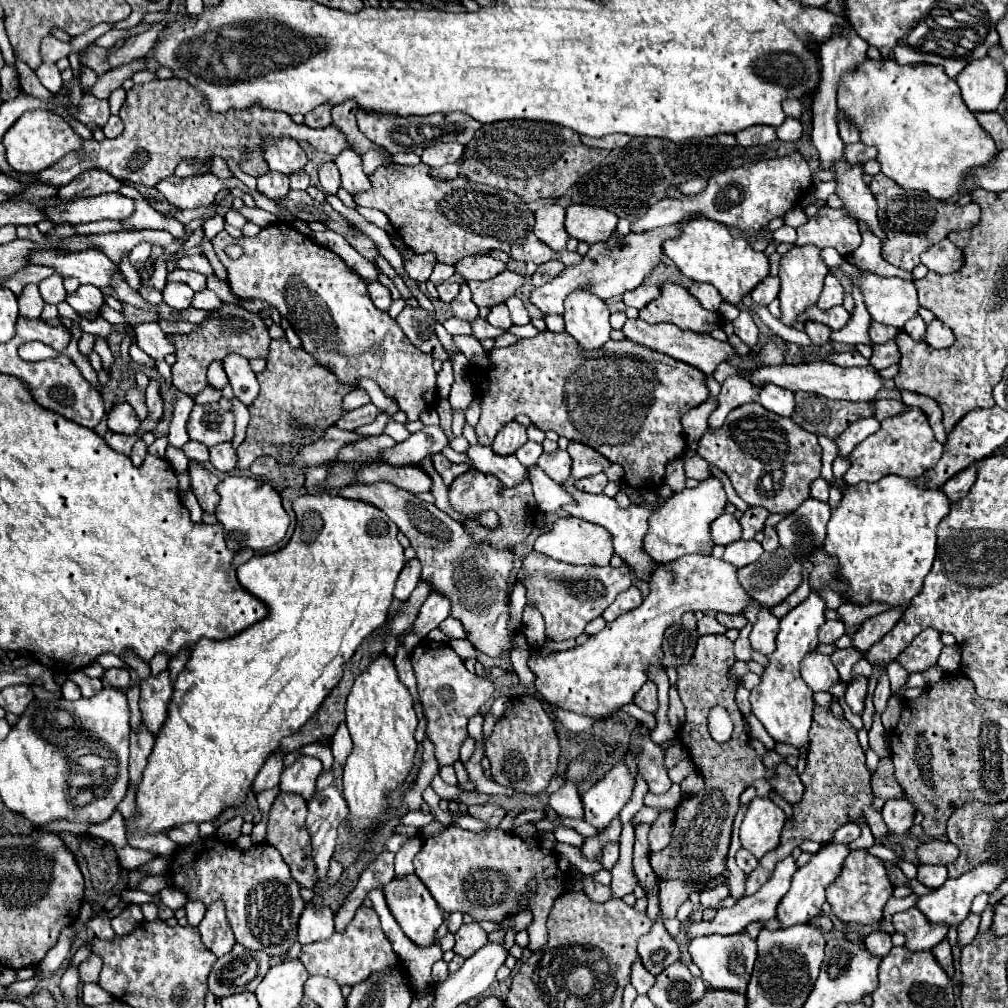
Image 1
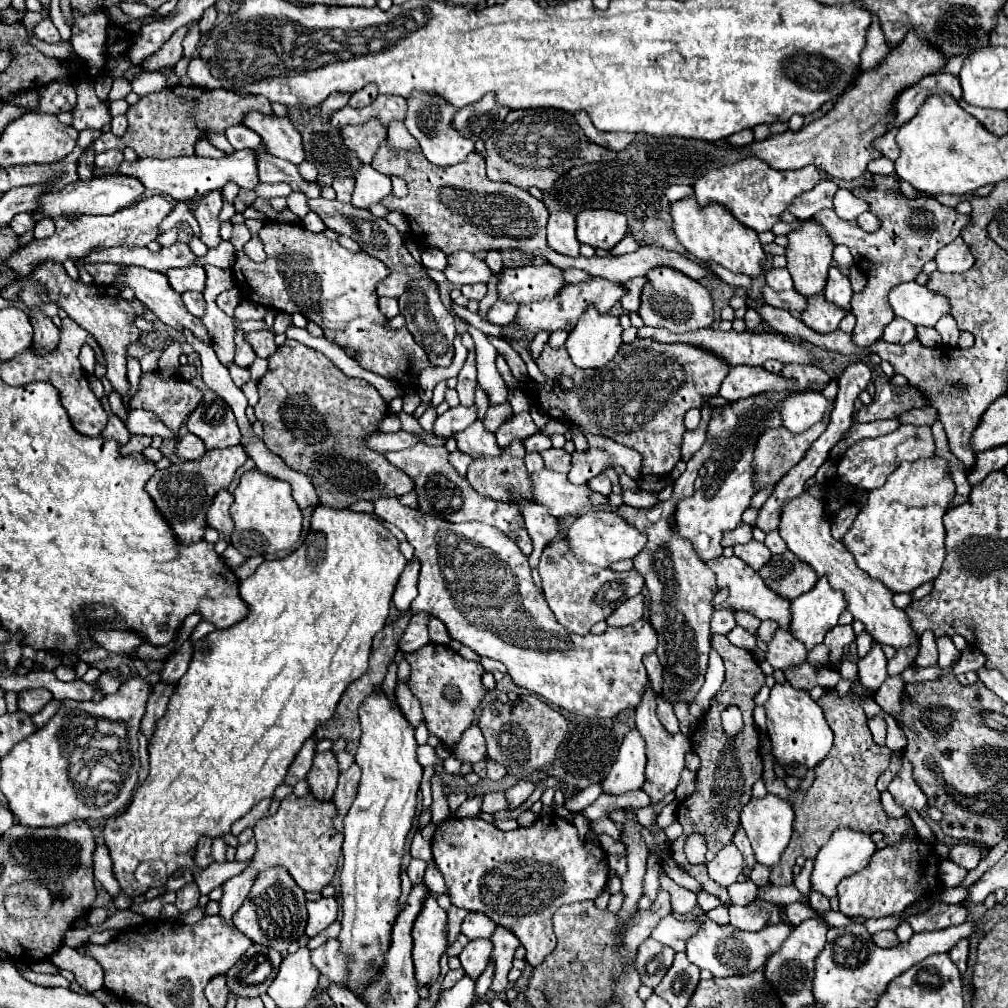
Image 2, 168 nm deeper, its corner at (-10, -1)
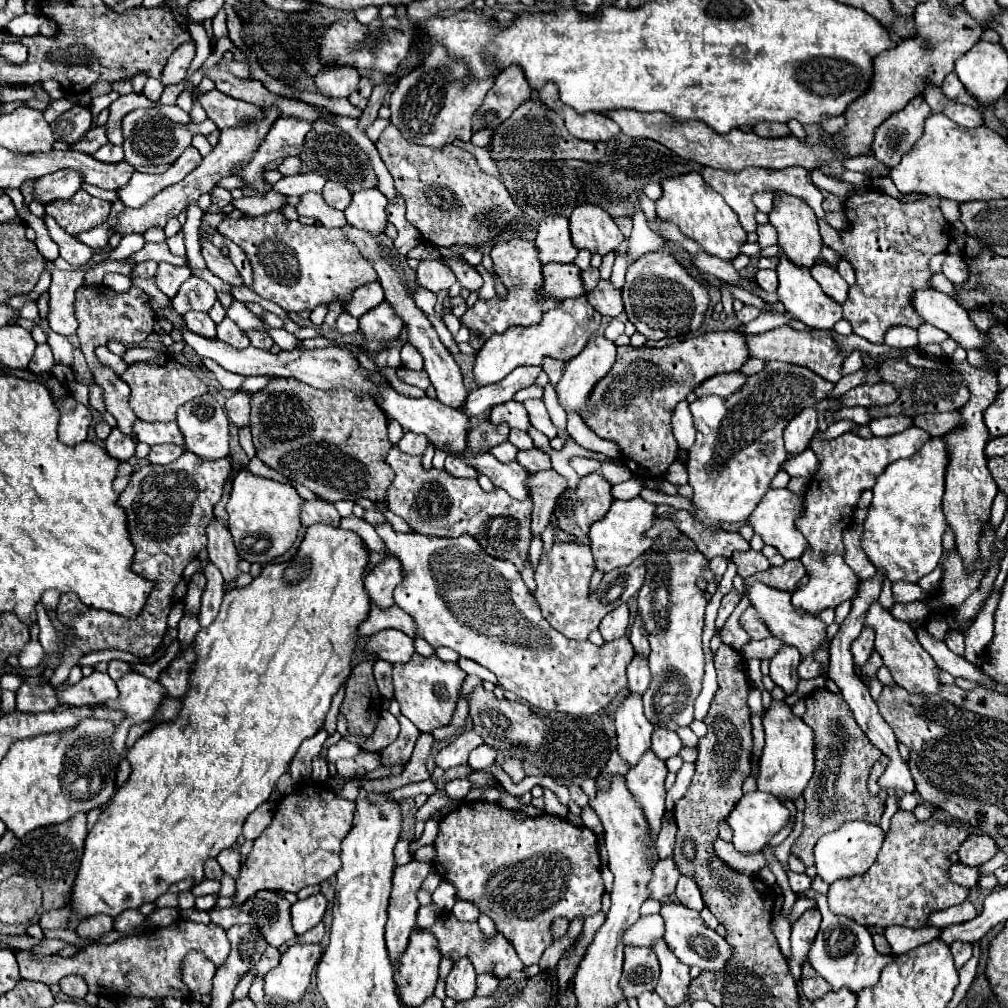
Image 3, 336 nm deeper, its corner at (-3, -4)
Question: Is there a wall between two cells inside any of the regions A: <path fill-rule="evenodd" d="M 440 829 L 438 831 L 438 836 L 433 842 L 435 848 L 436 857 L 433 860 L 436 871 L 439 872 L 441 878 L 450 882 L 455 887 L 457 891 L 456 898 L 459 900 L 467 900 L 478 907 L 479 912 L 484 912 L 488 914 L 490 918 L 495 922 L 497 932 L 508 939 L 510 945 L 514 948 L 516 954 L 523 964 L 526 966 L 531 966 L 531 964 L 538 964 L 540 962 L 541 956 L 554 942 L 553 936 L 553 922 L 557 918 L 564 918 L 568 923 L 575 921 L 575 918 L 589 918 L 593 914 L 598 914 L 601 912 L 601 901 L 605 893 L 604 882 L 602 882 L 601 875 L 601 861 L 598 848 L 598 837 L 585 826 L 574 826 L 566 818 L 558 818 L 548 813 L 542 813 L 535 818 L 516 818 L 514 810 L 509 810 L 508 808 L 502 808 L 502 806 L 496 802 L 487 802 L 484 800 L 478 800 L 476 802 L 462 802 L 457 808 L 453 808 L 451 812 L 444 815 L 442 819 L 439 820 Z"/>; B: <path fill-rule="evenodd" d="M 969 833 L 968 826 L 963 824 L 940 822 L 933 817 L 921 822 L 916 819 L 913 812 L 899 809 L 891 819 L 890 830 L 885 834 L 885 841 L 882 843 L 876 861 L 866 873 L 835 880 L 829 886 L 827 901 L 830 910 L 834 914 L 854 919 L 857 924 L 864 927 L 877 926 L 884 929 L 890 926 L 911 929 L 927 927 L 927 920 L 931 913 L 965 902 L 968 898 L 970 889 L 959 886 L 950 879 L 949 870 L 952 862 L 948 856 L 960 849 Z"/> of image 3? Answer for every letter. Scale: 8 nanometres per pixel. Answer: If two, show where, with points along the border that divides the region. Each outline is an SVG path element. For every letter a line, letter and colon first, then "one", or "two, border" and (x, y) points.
A: one
B: one

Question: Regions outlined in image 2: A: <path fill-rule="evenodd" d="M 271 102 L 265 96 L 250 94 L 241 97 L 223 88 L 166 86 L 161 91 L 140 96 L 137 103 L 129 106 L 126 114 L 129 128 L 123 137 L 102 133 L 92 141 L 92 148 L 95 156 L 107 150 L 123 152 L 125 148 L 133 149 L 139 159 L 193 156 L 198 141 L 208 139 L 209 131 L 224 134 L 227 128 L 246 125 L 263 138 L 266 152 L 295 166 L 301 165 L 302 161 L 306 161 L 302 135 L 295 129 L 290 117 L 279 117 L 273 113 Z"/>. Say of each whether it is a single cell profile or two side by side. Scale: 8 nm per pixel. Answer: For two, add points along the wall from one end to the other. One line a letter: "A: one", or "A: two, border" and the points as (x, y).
A: two, border (273, 114), (254, 110), (244, 116), (243, 124)

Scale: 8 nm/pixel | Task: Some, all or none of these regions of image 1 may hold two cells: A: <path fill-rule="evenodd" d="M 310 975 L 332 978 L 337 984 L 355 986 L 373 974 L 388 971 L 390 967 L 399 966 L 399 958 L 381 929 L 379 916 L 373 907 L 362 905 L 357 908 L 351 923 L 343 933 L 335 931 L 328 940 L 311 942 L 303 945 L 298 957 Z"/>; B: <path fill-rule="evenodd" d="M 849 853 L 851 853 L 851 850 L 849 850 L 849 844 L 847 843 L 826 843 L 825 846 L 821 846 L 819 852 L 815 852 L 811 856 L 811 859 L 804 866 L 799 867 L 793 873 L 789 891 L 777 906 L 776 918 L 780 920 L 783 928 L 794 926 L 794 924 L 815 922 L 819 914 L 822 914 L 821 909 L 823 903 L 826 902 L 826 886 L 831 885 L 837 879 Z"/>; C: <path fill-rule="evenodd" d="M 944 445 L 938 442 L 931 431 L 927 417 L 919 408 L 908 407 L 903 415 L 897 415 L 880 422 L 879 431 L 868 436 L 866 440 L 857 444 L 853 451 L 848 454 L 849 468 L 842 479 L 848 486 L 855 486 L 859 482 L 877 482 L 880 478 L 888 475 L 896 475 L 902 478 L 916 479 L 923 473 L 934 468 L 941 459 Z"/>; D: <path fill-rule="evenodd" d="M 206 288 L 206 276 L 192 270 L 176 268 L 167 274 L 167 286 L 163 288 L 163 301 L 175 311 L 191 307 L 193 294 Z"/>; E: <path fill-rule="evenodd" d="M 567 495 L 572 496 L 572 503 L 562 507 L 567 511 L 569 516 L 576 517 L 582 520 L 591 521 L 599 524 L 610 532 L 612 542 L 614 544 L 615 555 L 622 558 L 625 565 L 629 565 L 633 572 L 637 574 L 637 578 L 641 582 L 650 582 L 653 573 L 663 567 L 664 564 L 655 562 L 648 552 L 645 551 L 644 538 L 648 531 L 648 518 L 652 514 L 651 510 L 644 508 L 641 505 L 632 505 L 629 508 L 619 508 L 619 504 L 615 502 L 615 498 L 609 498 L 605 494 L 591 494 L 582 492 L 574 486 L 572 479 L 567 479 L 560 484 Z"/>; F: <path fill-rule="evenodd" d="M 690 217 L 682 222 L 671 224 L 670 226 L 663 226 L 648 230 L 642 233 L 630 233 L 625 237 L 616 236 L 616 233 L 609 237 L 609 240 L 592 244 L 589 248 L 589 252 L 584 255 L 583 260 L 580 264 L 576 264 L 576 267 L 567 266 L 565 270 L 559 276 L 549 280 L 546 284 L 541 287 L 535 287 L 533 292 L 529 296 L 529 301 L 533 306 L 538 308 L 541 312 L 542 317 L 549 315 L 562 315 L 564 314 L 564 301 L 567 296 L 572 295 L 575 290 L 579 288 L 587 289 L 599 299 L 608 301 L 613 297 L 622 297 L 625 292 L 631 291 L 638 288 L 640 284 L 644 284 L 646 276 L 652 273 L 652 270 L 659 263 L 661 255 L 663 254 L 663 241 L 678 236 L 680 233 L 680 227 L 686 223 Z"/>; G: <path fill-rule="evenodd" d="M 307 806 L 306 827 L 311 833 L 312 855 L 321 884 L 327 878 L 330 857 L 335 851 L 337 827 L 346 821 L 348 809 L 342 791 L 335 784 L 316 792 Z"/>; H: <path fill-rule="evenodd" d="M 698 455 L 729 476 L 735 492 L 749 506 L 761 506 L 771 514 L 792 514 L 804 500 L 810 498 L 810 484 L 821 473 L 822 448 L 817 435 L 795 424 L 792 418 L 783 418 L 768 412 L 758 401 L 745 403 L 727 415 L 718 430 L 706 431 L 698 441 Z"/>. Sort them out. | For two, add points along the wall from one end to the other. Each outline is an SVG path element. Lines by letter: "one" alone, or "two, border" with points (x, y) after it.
A: one
B: one
C: one
D: two, border (167, 284), (170, 282), (184, 282), (195, 292)
E: one
F: one
G: one
H: one

